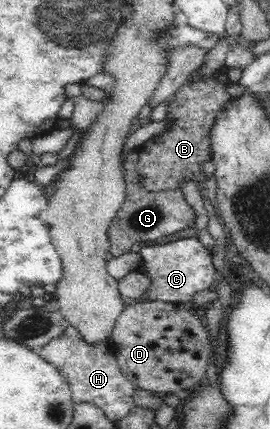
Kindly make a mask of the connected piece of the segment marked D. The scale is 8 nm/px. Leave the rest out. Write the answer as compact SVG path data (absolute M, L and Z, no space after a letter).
M143 300L127 303L115 323L111 335L111 350L129 382L150 393L171 395L195 386L203 378L211 354L211 340L206 326L197 319L197 315L193 315L193 311L188 306L170 302Z

